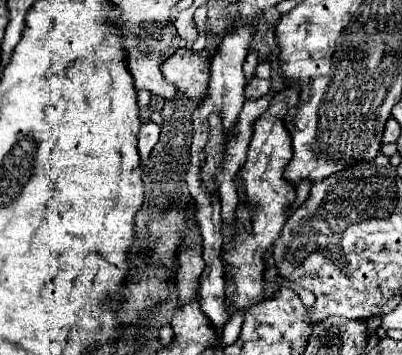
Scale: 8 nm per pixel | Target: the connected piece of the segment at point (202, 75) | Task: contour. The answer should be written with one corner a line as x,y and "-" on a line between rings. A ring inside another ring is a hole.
179,48
171,58
167,58
167,62
163,62
161,72
167,82
175,84
189,98
199,98
207,92
209,82
207,52
195,54
187,48

